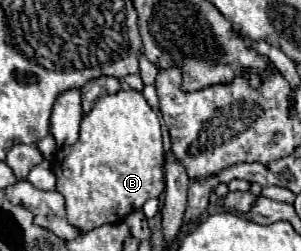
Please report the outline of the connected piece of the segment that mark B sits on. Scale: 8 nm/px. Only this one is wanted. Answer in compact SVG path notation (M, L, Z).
M120 90L112 96L102 96L90 114L82 118L78 142L54 154L52 170L56 174L56 192L64 196L66 218L74 228L86 234L98 226L122 222L130 212L142 210L148 198L158 198L164 192L164 150L156 112L136 90Z

